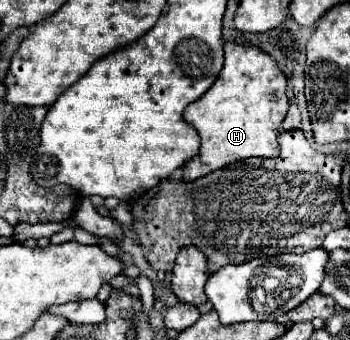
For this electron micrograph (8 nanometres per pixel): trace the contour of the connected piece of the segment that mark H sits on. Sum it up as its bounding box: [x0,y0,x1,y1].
[185,42,289,180]

